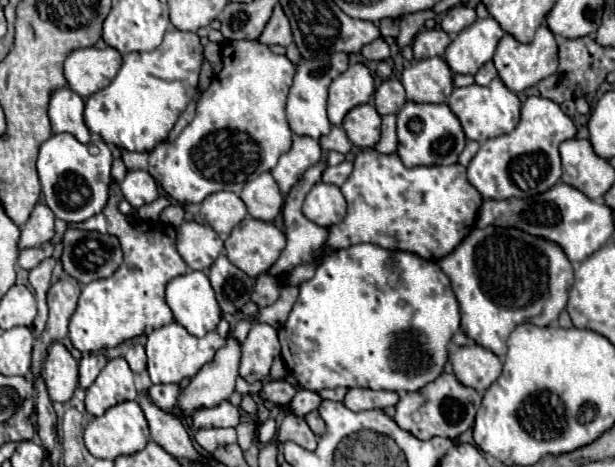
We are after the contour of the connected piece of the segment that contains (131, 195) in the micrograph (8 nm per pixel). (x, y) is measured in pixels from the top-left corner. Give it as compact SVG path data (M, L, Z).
M130 170L120 184L120 190L132 208L140 208L158 198L158 186L146 170Z

